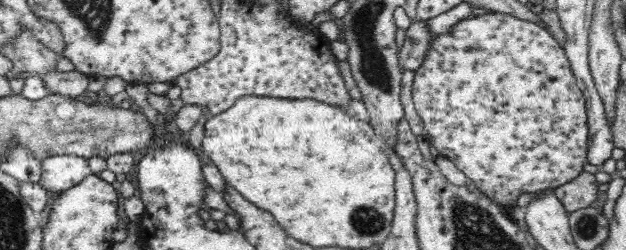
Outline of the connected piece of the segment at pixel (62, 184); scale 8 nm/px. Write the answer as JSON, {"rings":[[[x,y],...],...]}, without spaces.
{"rings":[[[48,155],[42,160],[39,160],[41,167],[41,176],[39,186],[45,190],[45,192],[52,192],[52,194],[62,195],[62,192],[70,190],[78,186],[87,176],[92,175],[91,168],[89,167],[89,161],[85,158],[72,155]]]}

